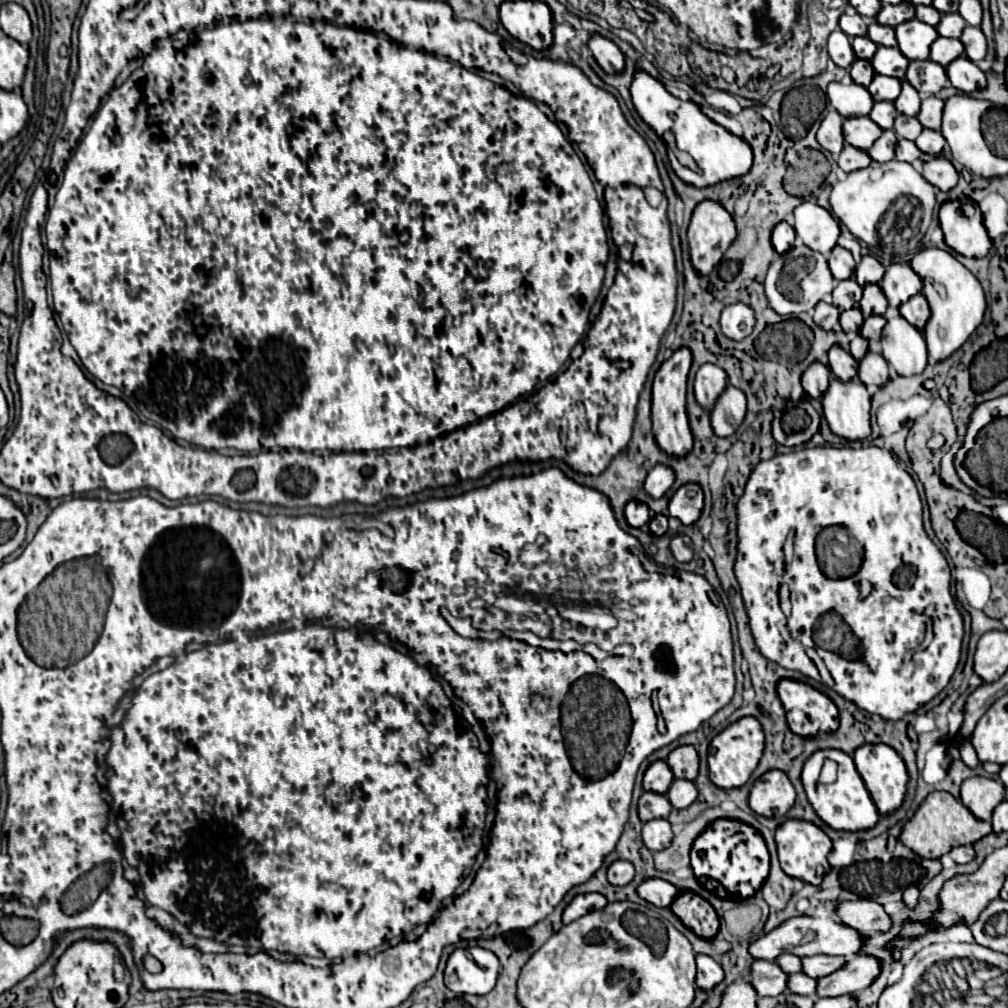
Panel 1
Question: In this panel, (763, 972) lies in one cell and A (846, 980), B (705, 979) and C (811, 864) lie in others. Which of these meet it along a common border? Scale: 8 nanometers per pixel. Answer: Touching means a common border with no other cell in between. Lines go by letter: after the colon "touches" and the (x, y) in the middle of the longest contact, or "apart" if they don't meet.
A: apart
B: apart
C: apart

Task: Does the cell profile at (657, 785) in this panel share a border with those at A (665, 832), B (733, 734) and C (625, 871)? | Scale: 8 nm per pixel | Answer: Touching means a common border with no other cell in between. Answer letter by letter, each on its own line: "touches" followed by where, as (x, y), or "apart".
A: apart
B: apart
C: apart

